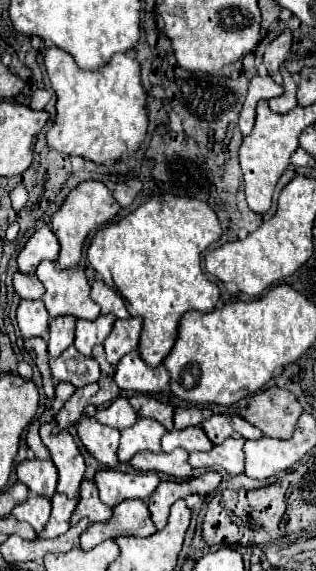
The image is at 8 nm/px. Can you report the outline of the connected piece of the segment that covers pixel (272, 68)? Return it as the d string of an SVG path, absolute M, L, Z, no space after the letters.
M284 30L274 42L268 44L266 52L264 52L264 58L262 58L262 64L266 66L268 74L272 76L272 80L276 84L282 84L282 76L280 76L280 64L284 62L284 58L288 56L290 52L290 46L292 46L292 34L290 30Z

